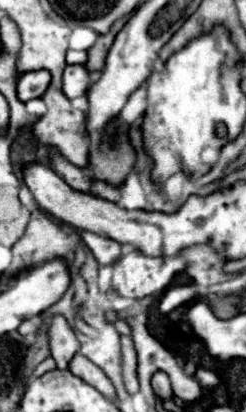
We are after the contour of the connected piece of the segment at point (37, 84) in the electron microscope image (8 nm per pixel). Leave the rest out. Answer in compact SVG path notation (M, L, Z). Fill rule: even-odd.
M31 71L23 73L17 81L17 97L19 101L29 101L35 97L41 97L51 81L51 75L47 71Z

